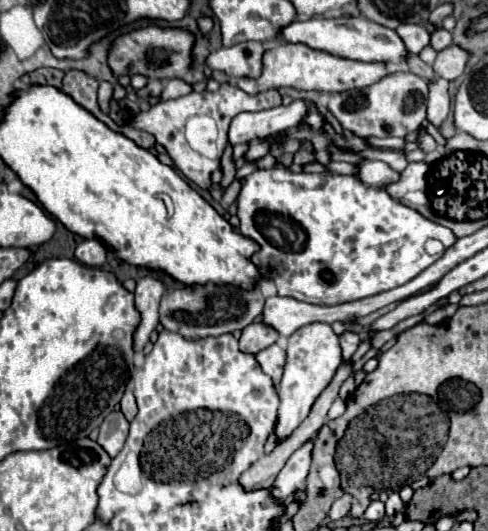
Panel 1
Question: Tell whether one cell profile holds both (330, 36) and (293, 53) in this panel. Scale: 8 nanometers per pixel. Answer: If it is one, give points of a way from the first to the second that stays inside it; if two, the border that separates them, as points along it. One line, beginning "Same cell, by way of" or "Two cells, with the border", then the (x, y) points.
Two cells, with the border (281, 38), (292, 43), (306, 44), (309, 48), (329, 52), (333, 56), (340, 56), (341, 58), (348, 58), (349, 60), (359, 62), (378, 63)

